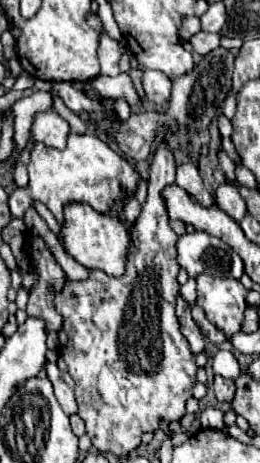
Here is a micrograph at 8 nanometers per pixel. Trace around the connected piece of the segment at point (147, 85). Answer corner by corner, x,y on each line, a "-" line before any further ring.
146,70
144,72
144,90
150,102
162,106
170,100
170,90
172,90
172,82
168,80
168,76
164,76
162,72
156,70

